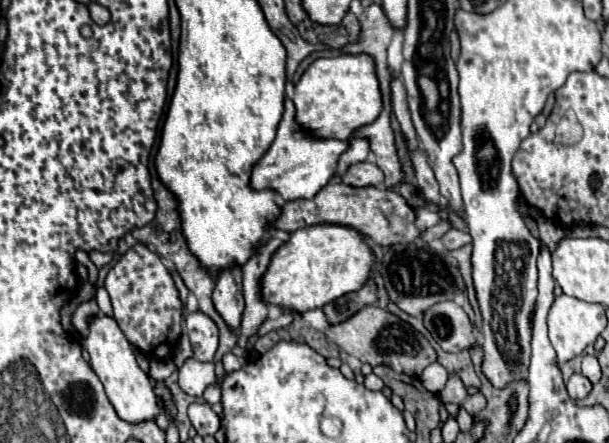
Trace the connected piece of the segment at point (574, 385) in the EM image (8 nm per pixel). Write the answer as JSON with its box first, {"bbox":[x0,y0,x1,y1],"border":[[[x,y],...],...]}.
{"bbox":[567,375,591,399],"border":[[[571,375],[571,379],[567,381],[567,391],[569,391],[569,397],[571,399],[585,399],[591,391],[591,381],[585,377],[585,375]]]}

